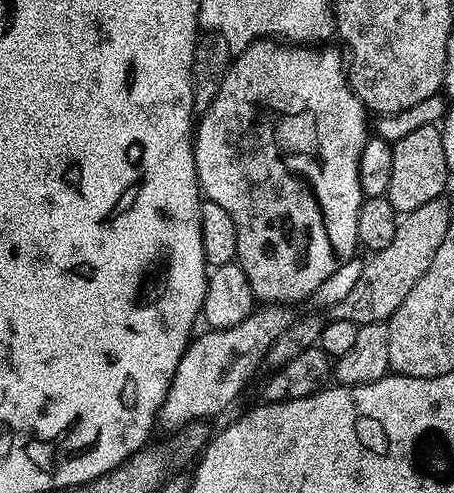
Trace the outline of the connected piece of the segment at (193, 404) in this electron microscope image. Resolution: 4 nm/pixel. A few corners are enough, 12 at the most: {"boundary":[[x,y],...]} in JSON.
{"boundary":[[290,305],[191,338],[156,416],[218,415],[292,325]]}

